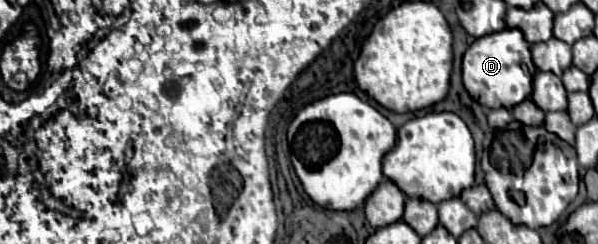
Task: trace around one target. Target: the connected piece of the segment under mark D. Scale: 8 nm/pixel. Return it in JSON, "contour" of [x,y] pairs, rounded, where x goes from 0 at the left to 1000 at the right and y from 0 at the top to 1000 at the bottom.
{"contour":[[[841,119],[834,135],[808,143],[774,225],[774,348],[784,389],[818,447],[858,447],[888,389],[888,340],[898,275],[891,266],[885,176],[871,127]]]}

